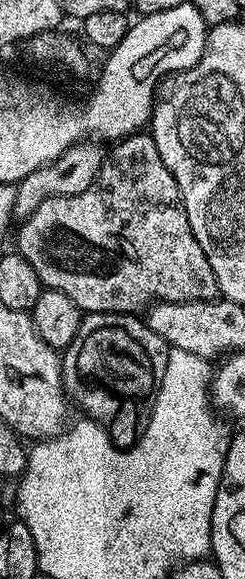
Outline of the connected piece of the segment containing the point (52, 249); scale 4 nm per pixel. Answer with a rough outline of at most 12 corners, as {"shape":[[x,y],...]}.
{"shape":[[150,133],[18,223],[87,314],[220,297]]}

